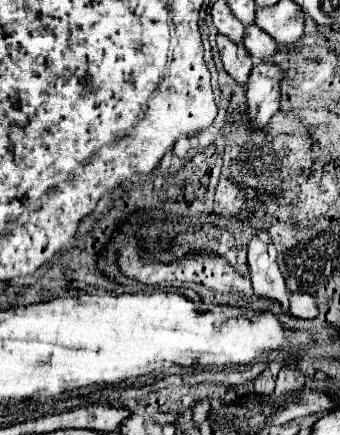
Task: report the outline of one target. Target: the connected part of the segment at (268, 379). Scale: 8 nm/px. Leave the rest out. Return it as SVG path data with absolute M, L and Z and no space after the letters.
M267 367L265 371L261 371L261 375L255 379L255 393L271 393L275 387L275 377L271 373L271 369Z

